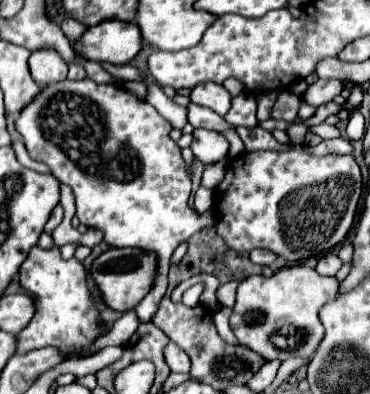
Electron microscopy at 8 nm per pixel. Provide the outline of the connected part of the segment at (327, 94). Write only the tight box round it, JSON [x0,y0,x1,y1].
[303,80,345,108]

